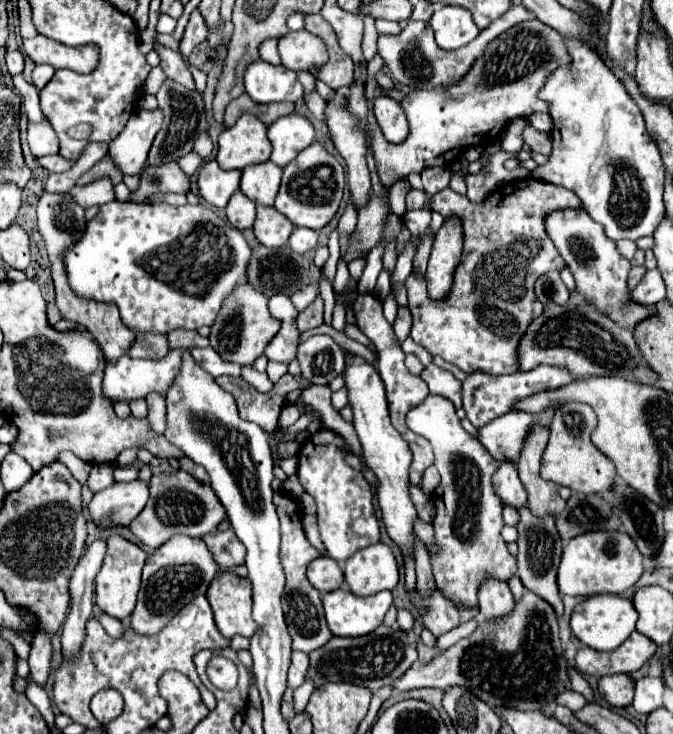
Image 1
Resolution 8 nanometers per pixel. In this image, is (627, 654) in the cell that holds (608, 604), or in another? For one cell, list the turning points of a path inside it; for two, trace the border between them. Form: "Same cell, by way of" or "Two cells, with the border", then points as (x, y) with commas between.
Two cells, with the border (584, 646), (591, 647), (599, 652), (614, 652), (620, 648), (620, 645), (635, 630)

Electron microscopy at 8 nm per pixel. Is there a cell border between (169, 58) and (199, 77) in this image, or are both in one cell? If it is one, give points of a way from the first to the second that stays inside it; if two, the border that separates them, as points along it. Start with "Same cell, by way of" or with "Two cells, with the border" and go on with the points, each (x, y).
Two cells, with the border (181, 57), (183, 59), (183, 62), (191, 72), (191, 75), (193, 76), (193, 79), (196, 83), (196, 92)

